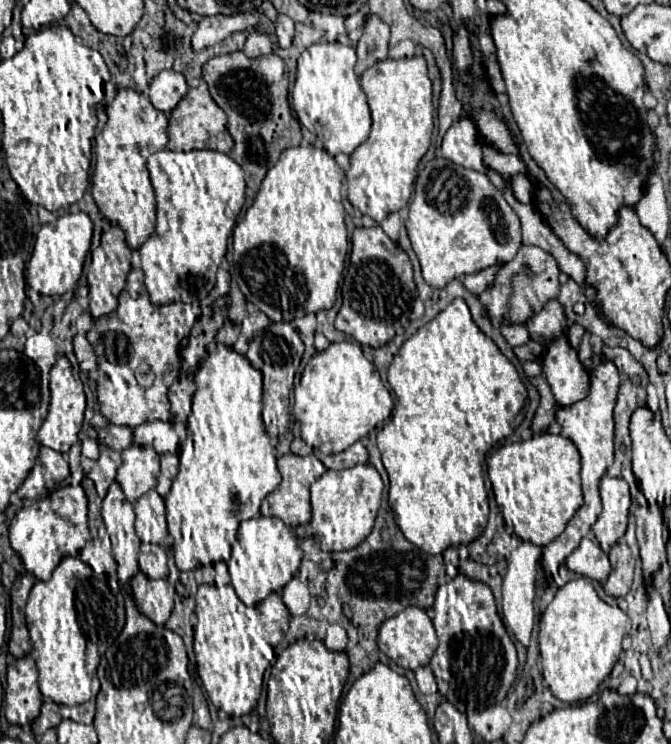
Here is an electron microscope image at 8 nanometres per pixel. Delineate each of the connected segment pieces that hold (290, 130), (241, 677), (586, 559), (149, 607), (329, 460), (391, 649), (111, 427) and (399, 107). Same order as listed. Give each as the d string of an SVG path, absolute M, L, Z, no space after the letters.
M235 52L211 58L203 66L203 80L209 84L213 100L229 118L229 134L235 140L229 156L235 162L243 162L247 188L257 192L269 170L269 162L277 162L283 150L301 144L301 126L293 118L287 100L287 76L269 82L259 68L259 60L249 60L243 52Z
M201 584L195 596L195 616L197 674L209 700L229 716L249 714L261 696L264 672L276 658L274 646L279 644L289 628L289 612L281 594L275 592L263 602L248 607L237 598L233 586L217 588Z
M591 538L581 540L579 548L567 558L567 568L581 574L581 576L597 580L597 582L605 582L611 572L611 564L609 564L607 554Z
M135 574L129 580L129 592L143 616L157 626L163 626L174 607L176 590L167 579L149 580L145 574Z
M355 442L351 448L347 448L339 454L325 456L323 466L331 468L331 470L347 470L347 468L353 468L355 464L365 464L365 462L367 462L367 450L361 442Z
M409 606L407 610L399 612L395 618L387 618L387 622L383 622L383 626L379 628L377 646L397 666L401 666L405 670L417 670L417 668L429 664L429 658L437 648L437 634L435 634L433 622L425 614L425 610L421 610L417 606Z
M107 424L105 428L99 430L99 438L97 438L101 444L121 452L125 450L127 446L133 444L133 428L129 426L117 426L117 424Z
M423 56L405 60L383 60L361 76L361 88L367 94L371 108L371 134L351 154L347 172L347 198L361 214L371 216L381 224L387 214L401 210L413 192L419 160L431 144L433 132L433 102L431 80Z

